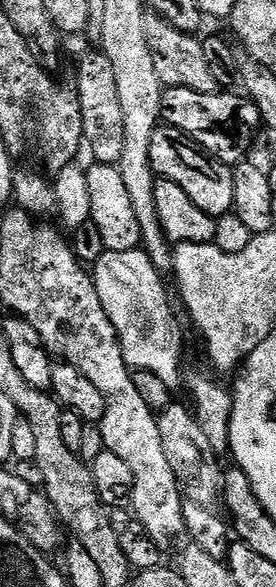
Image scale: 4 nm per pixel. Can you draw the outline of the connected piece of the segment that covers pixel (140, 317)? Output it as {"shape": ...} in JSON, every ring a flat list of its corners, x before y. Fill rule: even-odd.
{"shape":[[141,248,132,251,112,251,100,255,92,267,94,286,104,303,104,311,112,323,131,370,152,371,166,386,174,387,184,377,182,373,182,341,178,338,178,321,170,310,163,274,156,271,152,259]]}

